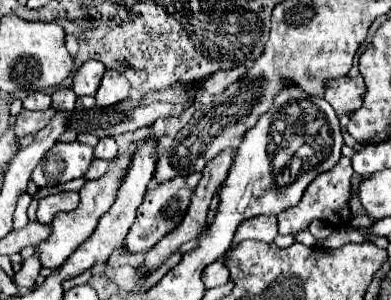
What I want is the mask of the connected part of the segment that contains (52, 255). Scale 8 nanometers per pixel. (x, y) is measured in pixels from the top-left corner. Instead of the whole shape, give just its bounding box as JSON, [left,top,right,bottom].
[38,143,136,269]

